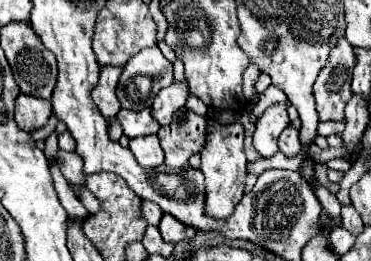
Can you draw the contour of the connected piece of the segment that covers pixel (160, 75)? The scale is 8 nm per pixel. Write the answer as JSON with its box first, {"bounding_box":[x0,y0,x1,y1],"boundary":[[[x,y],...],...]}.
{"bounding_box":[116,46,174,110],"boundary":[[[158,46],[144,48],[128,64],[120,76],[116,94],[126,110],[144,110],[150,108],[154,96],[170,86],[174,80],[172,64],[164,58]]]}

